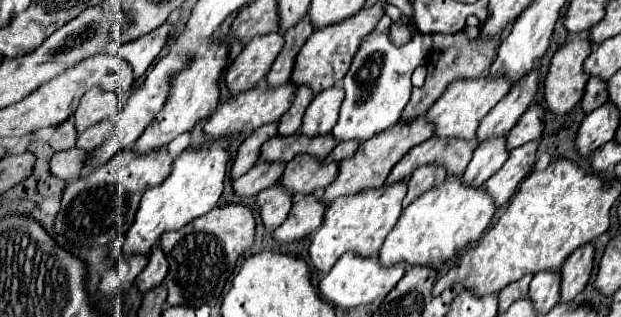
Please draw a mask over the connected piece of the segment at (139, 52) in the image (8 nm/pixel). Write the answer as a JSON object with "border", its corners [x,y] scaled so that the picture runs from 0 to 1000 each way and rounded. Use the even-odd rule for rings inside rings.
{"border":[[[266,66],[256,91],[246,91],[243,104],[224,117],[221,129],[208,129],[195,148],[192,174],[214,211],[217,243],[227,243],[237,224],[237,211],[250,192],[250,180],[269,136],[275,98],[279,98],[279,73]]]}

